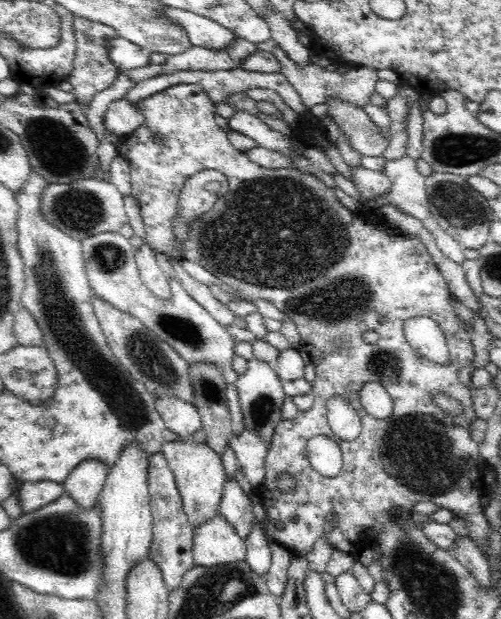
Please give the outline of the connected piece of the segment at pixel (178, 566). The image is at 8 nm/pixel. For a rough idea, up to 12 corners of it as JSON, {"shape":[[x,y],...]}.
{"shape":[[163,451],[145,476],[148,557],[170,593],[194,567],[194,530]]}

